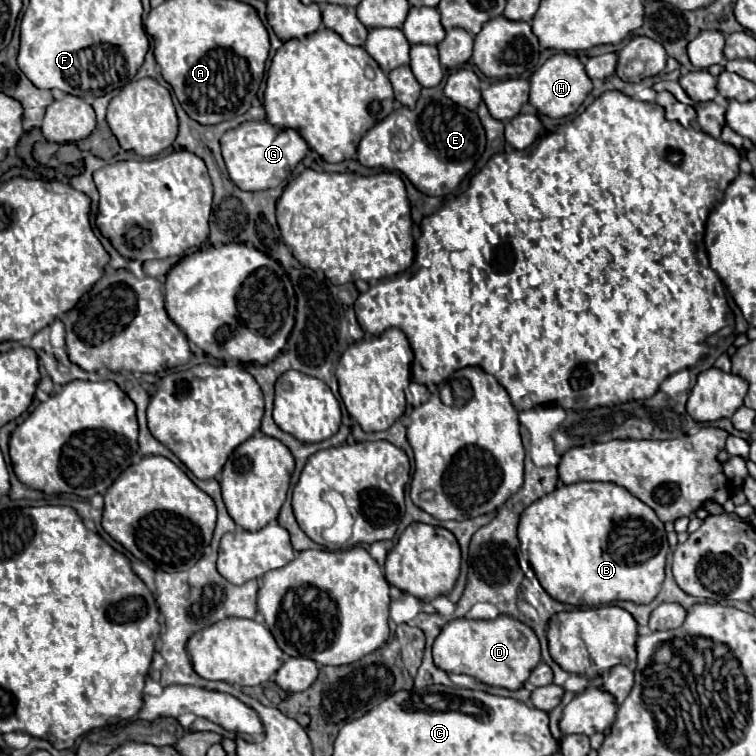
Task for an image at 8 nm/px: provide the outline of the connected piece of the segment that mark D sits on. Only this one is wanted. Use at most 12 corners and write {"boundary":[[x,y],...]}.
{"boundary":[[509,615],[453,619],[433,643],[447,673],[519,689],[541,663]]}

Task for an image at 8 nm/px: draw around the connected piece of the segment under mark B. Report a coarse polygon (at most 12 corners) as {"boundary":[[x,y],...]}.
{"boundary":[[615,483],[559,485],[519,519],[561,603],[651,603],[667,531]]}

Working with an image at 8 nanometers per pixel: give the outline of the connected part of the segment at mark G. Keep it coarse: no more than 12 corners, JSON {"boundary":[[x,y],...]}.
{"boundary":[[245,121],[221,137],[229,177],[263,191],[309,151],[295,129]]}

